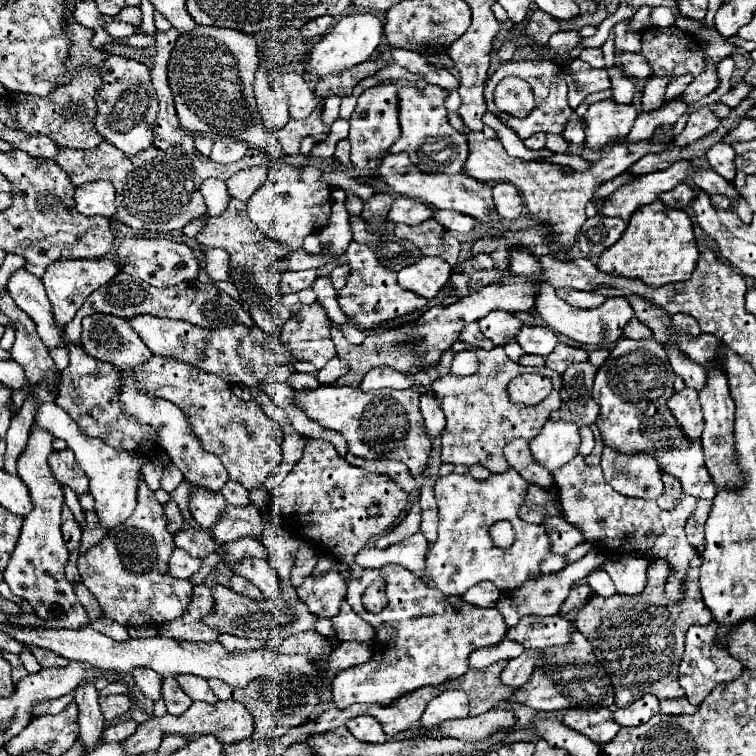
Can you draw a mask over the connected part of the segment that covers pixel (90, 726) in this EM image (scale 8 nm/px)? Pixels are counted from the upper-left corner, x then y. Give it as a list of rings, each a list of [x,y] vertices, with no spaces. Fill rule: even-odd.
[[[92,683],[80,685],[74,691],[74,703],[78,705],[78,725],[80,725],[80,741],[88,749],[96,749],[100,743],[100,735],[104,729],[104,715],[98,705],[98,693]]]

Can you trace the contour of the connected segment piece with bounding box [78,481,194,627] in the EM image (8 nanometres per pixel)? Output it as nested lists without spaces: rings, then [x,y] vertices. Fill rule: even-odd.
[[[142,481],[138,489],[138,505],[134,513],[124,523],[110,529],[100,543],[90,547],[84,555],[78,555],[78,571],[82,583],[98,599],[102,613],[108,619],[114,619],[126,627],[162,625],[166,621],[174,621],[182,617],[188,611],[192,603],[192,589],[194,589],[194,583],[190,579],[176,579],[168,573],[168,559],[172,551],[174,551],[174,537],[168,533],[168,519],[162,511],[162,505],[154,497],[154,491],[150,491],[148,485]]]

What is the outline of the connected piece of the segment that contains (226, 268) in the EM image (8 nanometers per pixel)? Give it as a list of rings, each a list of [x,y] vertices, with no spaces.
[[[206,247],[206,271],[214,281],[232,281],[228,253],[224,249],[208,249]]]

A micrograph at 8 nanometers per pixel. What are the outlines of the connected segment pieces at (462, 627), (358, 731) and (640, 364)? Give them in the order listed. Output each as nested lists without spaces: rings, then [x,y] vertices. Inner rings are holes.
[[[352,565],[350,575],[346,601],[374,625],[378,647],[368,663],[340,671],[334,677],[332,699],[340,709],[354,703],[390,705],[404,693],[424,685],[440,685],[456,679],[468,671],[468,655],[474,649],[498,643],[506,631],[502,615],[496,609],[468,605],[462,597],[446,597],[440,589],[426,585],[400,565],[386,565],[382,569],[362,569]],[[378,579],[384,579],[386,583],[388,605],[378,613],[370,613],[362,605],[362,591]]]
[[[358,715],[352,721],[348,721],[346,727],[360,741],[368,741],[368,743],[384,743],[386,741],[386,733],[384,733],[382,725],[372,715]]]
[[[620,339],[604,365],[598,369],[592,385],[592,397],[600,405],[596,425],[600,429],[602,443],[626,455],[654,455],[658,467],[664,473],[674,475],[686,493],[700,499],[712,499],[716,485],[704,465],[702,443],[684,435],[680,423],[666,405],[666,401],[674,395],[672,383],[674,371],[670,369],[666,351],[656,339]]]

